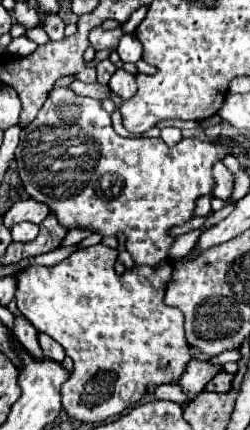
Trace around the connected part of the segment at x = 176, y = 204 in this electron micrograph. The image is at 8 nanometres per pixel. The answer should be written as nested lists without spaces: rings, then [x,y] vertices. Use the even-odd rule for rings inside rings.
[[[56,86],[36,120],[20,132],[16,162],[26,192],[34,200],[50,206],[62,226],[94,228],[94,232],[102,236],[124,232],[126,250],[132,254],[134,262],[154,268],[168,258],[174,240],[168,236],[168,228],[184,224],[194,216],[196,200],[212,192],[212,164],[224,160],[228,154],[232,154],[230,146],[202,142],[198,138],[184,138],[172,148],[168,148],[162,138],[122,138],[114,132],[110,114],[102,108],[100,100],[84,98],[70,88]]]

